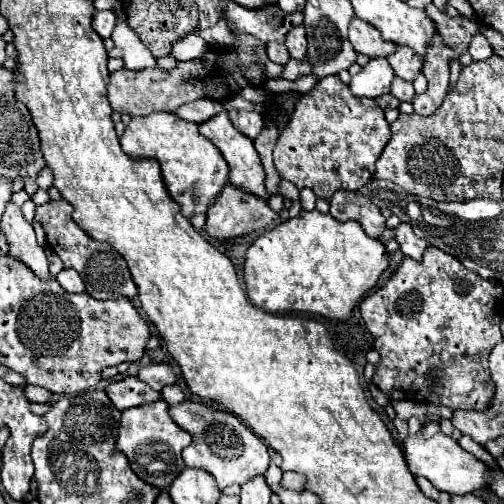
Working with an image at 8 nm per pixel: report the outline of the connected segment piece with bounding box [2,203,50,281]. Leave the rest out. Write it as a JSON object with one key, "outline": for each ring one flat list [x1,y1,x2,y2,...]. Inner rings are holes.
{"outline":[[8,203,6,211,4,211,2,231,4,231,4,235,8,235,10,255,14,259,22,261,26,267,30,267,34,271,34,275,40,277,42,281,50,279,48,259,46,259,44,249,36,243,34,227,24,219,20,207,16,207,14,203]]}

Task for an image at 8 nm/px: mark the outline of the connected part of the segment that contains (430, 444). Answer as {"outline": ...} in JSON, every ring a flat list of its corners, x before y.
{"outline":[[422,431,408,435,404,439,402,453,404,453,404,459,406,459,412,475,426,477,440,491,472,493,472,491,478,491,478,489,488,485,488,481,484,477,486,465,482,461,478,461,472,453,464,451,450,435,444,435,442,431,438,431,436,435,428,437,428,439,422,435]]}

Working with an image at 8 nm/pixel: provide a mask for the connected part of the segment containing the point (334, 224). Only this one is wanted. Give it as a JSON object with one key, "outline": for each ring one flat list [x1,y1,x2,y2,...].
{"outline":[[318,209,264,231,246,251,244,279,250,301,270,313,316,313,348,319,358,299,388,267,384,245,368,237,356,221,340,223]]}

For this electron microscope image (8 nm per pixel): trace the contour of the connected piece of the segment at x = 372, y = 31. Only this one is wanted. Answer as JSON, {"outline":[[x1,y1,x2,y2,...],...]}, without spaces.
{"outline":[[352,17,350,27,348,27,348,41,352,43,356,53,368,55,368,57,388,57,396,45,388,43,380,37,380,31,376,31,376,27,372,27,370,23]]}

